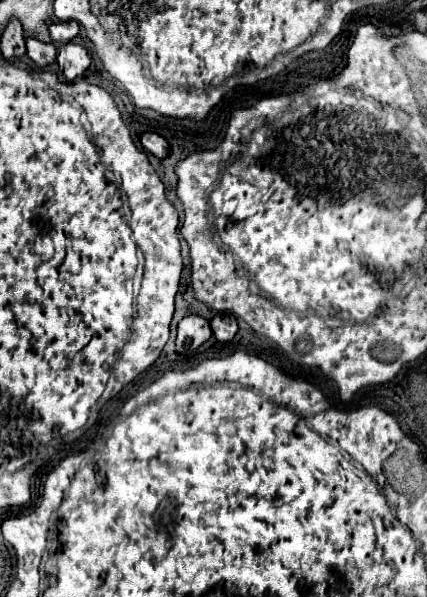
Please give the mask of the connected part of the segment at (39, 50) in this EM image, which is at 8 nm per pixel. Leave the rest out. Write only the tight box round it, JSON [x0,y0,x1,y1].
[26,39,56,67]

